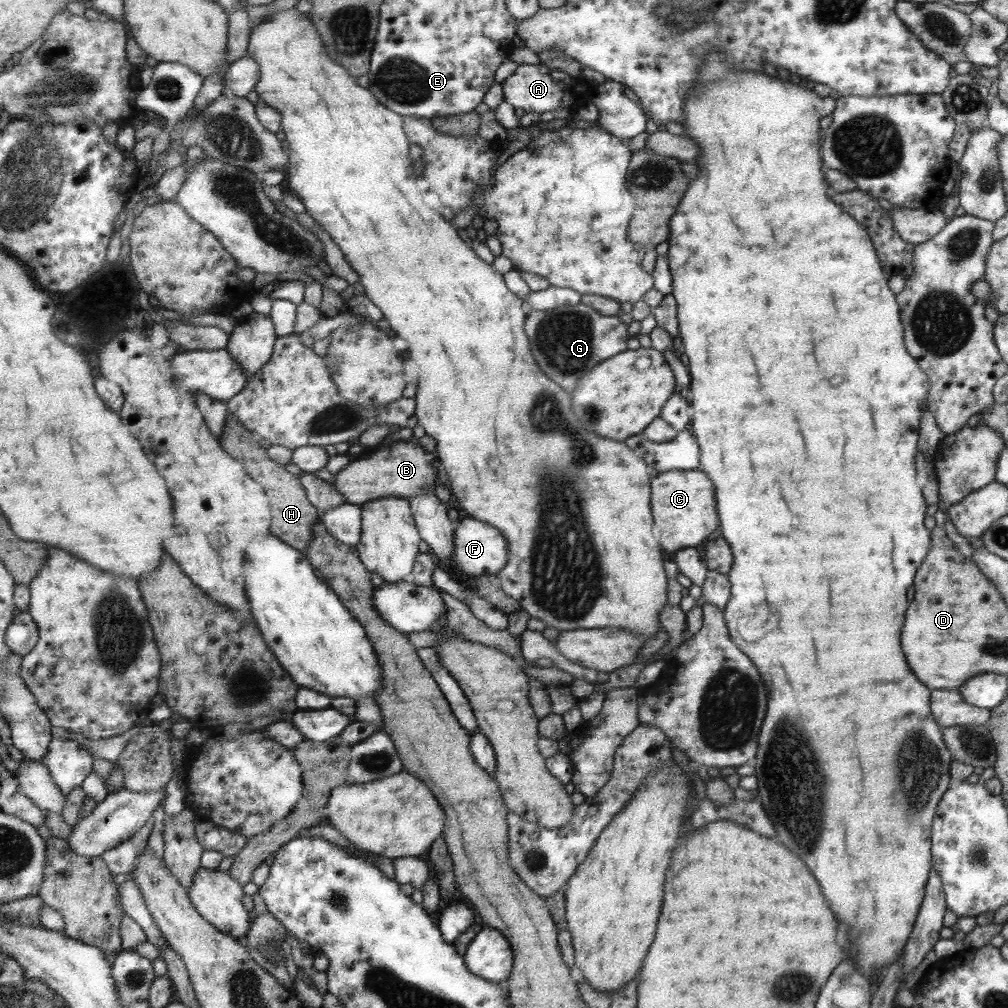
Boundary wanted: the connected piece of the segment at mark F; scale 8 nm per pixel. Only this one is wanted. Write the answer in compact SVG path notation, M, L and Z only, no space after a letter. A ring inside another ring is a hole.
M464 515L454 525L452 542L454 550L452 550L451 562L457 573L463 576L495 575L505 568L509 560L507 540L503 538L502 532L497 527Z

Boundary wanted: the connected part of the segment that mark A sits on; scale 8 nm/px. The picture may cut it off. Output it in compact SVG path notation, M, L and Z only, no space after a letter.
M540 63L535 65L517 66L513 74L505 78L501 83L503 101L511 104L519 113L553 112L553 110L567 110L573 116L578 108L587 104L593 98L592 85L585 82L580 76L572 77L567 73L546 68Z

